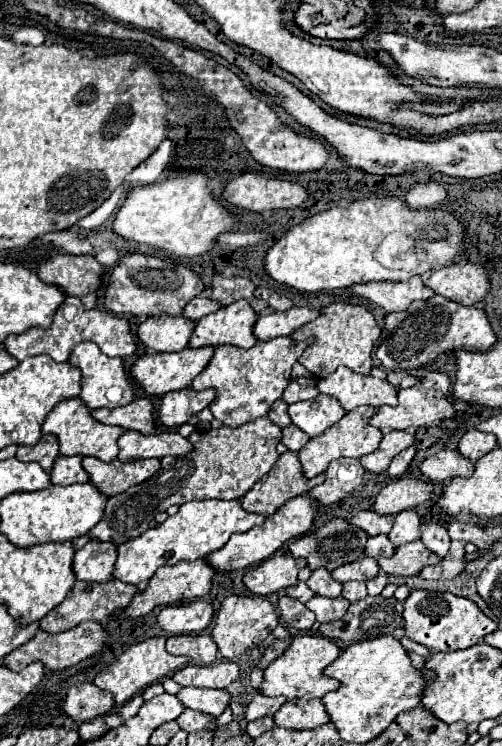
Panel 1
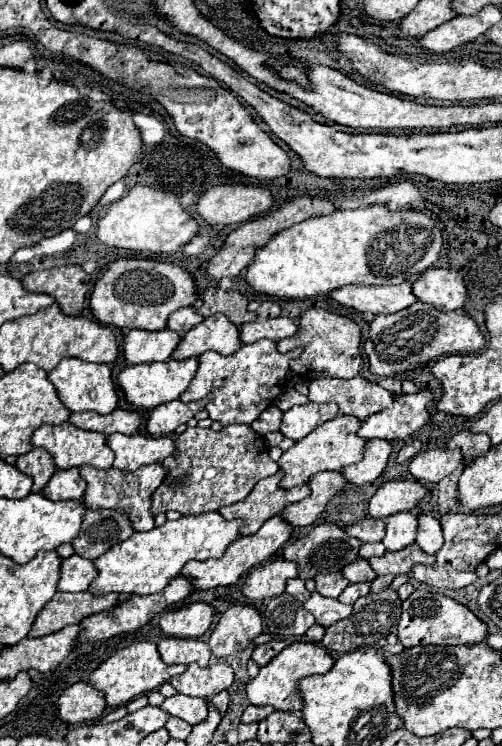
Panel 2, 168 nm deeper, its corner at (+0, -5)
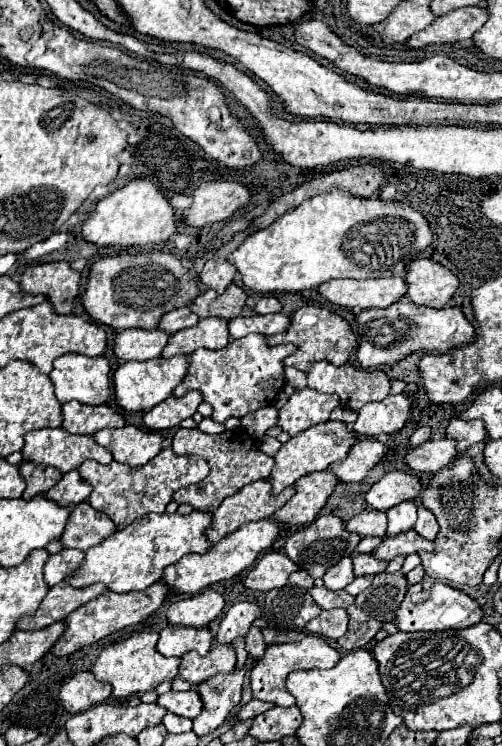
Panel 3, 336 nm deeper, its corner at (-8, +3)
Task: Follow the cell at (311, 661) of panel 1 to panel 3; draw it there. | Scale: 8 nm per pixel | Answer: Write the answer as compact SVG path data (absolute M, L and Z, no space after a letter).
M308 634L300 642L292 644L268 644L264 656L258 660L258 664L252 668L250 678L252 678L252 694L256 700L272 702L274 706L294 706L294 698L286 692L286 676L292 670L312 670L312 668L332 668L340 660L340 654L322 638Z

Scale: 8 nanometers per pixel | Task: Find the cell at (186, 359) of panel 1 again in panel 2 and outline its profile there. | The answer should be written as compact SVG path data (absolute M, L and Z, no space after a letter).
M170 358L168 362L152 362L152 364L128 364L120 374L118 374L118 384L126 394L126 400L136 406L138 410L154 410L160 404L172 402L180 398L180 394L188 388L190 380L194 378L198 370L198 360L188 358L188 360L174 360Z

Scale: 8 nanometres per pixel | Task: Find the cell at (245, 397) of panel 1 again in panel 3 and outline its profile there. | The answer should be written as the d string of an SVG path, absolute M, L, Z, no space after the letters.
M248 334L246 338L232 340L222 350L200 348L188 358L188 372L182 382L174 388L174 396L184 396L188 390L198 390L204 400L214 408L214 422L224 422L232 416L242 418L244 414L274 404L276 394L286 384L282 360L294 350L296 348L292 344L268 346L266 338L260 334Z

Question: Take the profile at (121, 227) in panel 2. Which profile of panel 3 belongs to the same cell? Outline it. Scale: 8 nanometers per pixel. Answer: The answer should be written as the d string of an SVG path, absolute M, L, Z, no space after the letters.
M132 180L98 200L92 214L82 224L82 238L96 246L146 246L168 240L176 232L174 214L168 200L148 180Z

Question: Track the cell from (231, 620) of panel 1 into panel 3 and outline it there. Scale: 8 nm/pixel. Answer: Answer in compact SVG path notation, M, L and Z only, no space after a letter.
M236 602L234 606L230 606L230 610L224 614L218 634L216 634L216 642L220 644L230 644L234 638L238 636L246 636L248 628L252 626L252 622L260 618L260 608L252 602Z

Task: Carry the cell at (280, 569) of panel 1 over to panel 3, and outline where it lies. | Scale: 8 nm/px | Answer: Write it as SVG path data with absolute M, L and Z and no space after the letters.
M266 552L254 568L248 570L244 586L250 590L270 592L272 588L282 588L292 572L300 570L284 552Z

